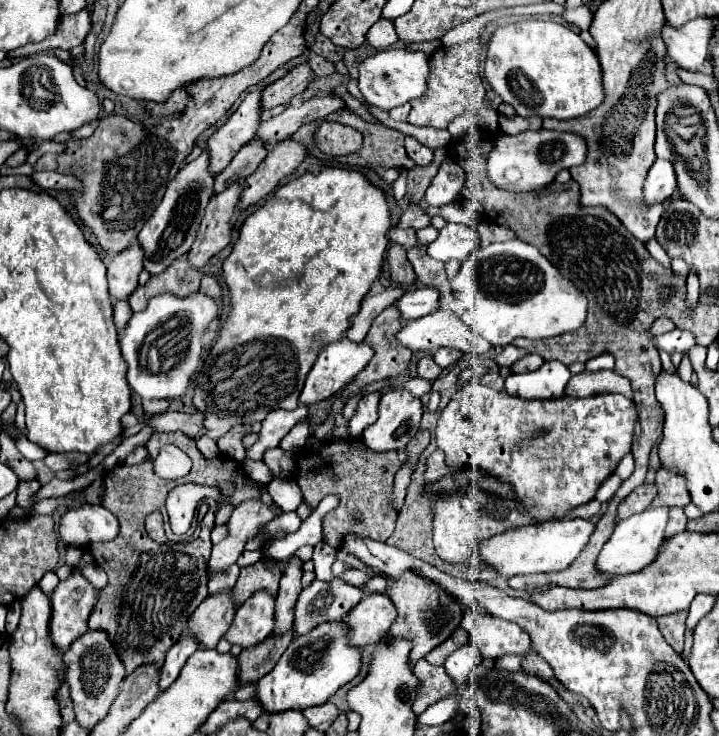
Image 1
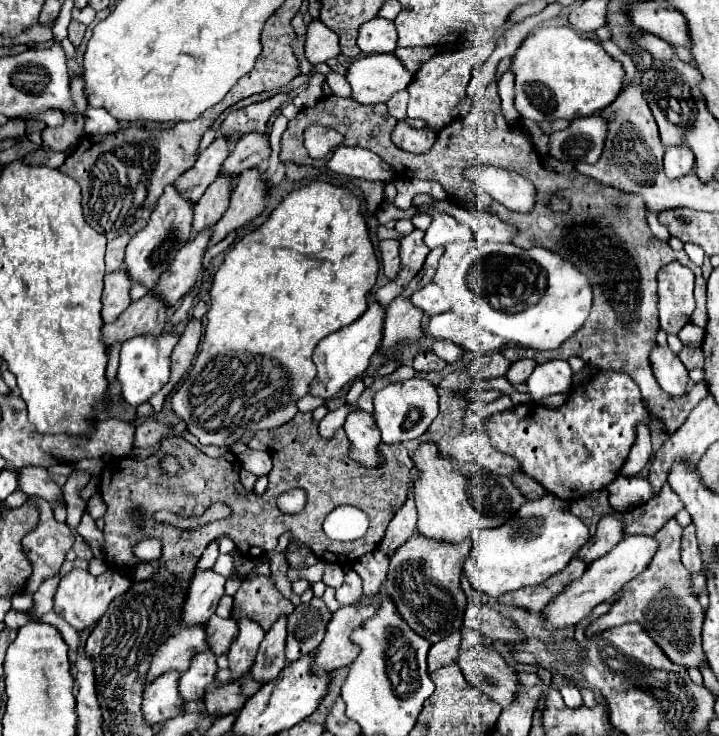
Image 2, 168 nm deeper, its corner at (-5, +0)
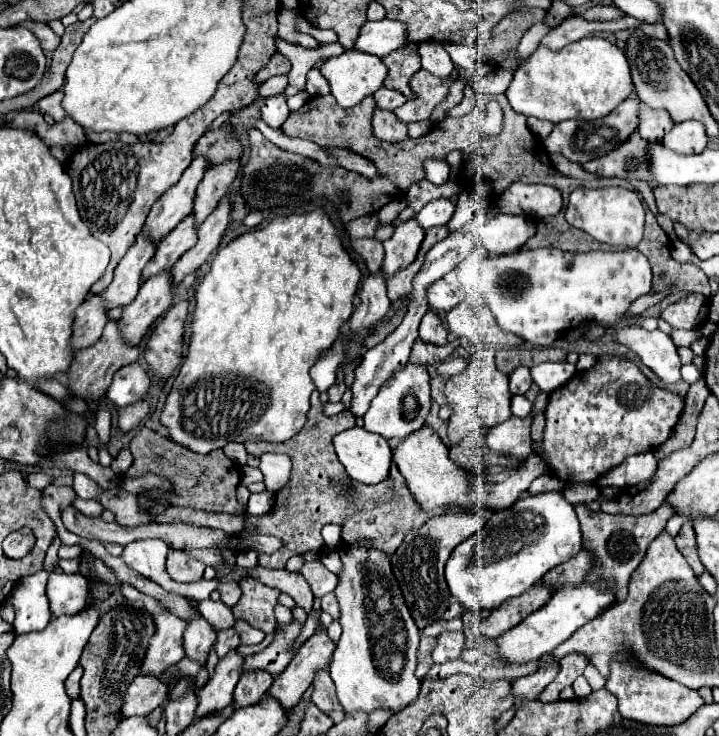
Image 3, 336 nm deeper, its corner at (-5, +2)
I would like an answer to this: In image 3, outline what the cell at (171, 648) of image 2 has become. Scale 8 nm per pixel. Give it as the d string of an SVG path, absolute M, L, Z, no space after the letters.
M138 675L132 685L126 691L124 705L122 705L122 717L132 717L132 715L148 715L152 713L158 705L162 705L166 693L172 689L174 679L162 679L158 675Z

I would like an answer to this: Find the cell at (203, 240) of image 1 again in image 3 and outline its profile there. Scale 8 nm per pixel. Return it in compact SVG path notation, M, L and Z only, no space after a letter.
M164 269L156 277L150 277L148 281L142 283L136 299L124 307L124 313L120 317L120 321L124 321L124 333L128 333L128 341L140 341L144 337L144 333L150 329L150 325L172 305L174 289L176 289L176 283L172 281L170 269Z

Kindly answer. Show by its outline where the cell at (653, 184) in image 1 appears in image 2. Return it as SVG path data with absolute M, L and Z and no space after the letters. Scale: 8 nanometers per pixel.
M668 147L664 153L664 171L668 177L680 177L688 175L694 167L694 155L688 151L688 147Z

